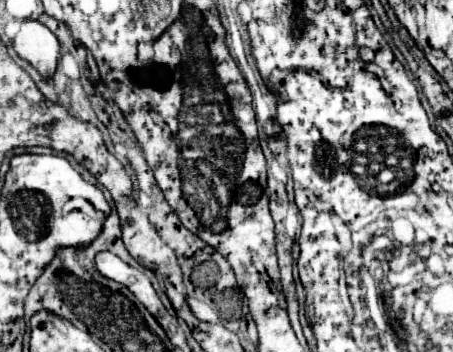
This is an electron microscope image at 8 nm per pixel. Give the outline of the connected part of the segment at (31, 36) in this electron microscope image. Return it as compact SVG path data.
M38 20L22 22L22 28L12 44L16 54L22 60L30 62L44 78L50 80L56 74L58 62L62 58L60 42L56 34L52 34L50 28L46 28L42 22Z

